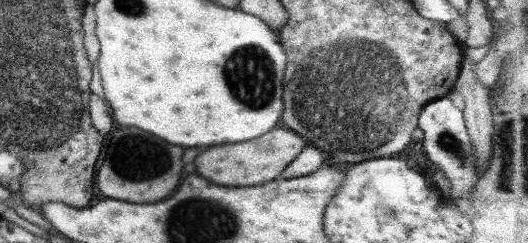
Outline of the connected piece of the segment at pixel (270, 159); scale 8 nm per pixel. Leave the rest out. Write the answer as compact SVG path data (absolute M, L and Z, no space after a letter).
M273 128L271 132L263 136L255 137L255 140L239 142L239 144L223 144L213 146L207 152L201 152L195 158L195 170L201 178L211 180L213 184L223 186L251 186L251 184L263 184L280 176L301 149L307 145L306 140L293 131L283 128Z

